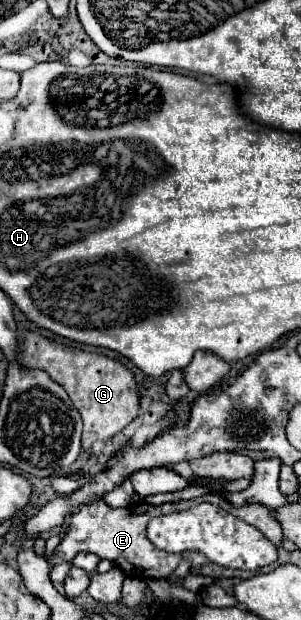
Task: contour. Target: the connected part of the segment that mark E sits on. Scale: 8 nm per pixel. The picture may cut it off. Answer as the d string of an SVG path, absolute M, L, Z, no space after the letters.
M90 499L86 505L74 509L70 513L68 531L66 531L62 543L48 555L48 563L50 565L68 563L68 561L74 559L76 553L86 551L86 553L96 553L100 559L112 561L128 577L168 579L172 575L172 571L178 567L180 559L188 557L192 561L192 571L202 573L202 575L224 577L224 571L222 571L224 567L214 567L214 565L206 563L206 559L202 561L202 557L198 557L194 561L194 555L170 555L170 553L164 553L164 551L156 551L156 547L148 539L144 539L144 529L150 523L150 519L164 515L164 513L168 515L168 513L174 513L174 511L184 511L184 509L190 509L192 505L196 505L194 499L178 501L178 503L164 503L164 505L158 505L158 507L142 501L142 503L132 503L130 507L124 507L124 509L112 509L100 499Z

